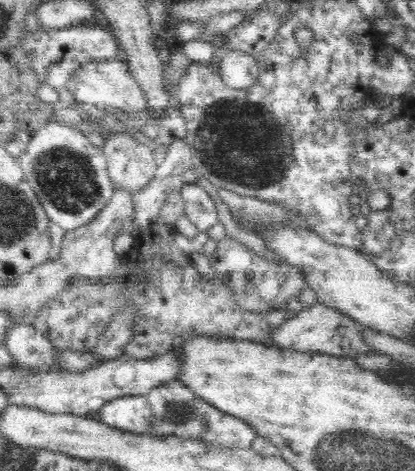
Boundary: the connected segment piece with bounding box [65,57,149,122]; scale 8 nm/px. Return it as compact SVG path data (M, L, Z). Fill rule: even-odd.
M118 57L110 60L92 62L83 65L72 74L72 78L65 84L75 101L80 104L90 104L96 107L122 111L135 122L146 119L148 112L148 100L136 83L136 78L130 73L128 63L124 58Z

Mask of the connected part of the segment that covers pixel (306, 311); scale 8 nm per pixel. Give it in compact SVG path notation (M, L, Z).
M315 301L307 302L305 307L290 317L281 317L271 334L271 345L286 350L322 353L337 357L355 358L356 355L372 353L361 335L362 324L342 311Z

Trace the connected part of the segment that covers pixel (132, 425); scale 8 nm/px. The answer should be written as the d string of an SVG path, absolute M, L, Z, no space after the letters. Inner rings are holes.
M146 395L125 396L104 403L95 412L95 417L112 428L148 435L151 408Z

